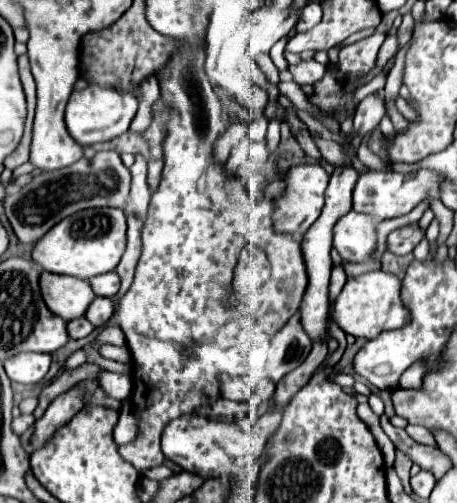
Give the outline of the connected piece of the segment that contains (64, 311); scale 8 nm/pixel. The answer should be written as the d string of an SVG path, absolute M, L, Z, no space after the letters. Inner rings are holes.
M42 272L40 292L48 310L60 318L74 320L84 316L88 304L96 298L90 284L80 278L64 278L62 274Z

